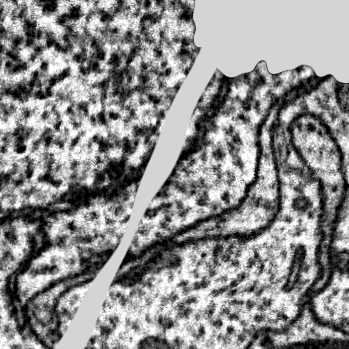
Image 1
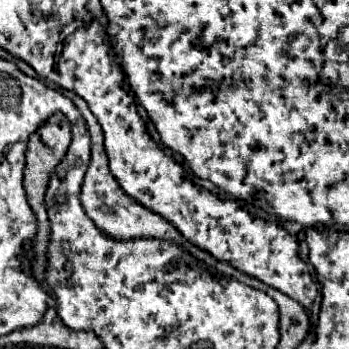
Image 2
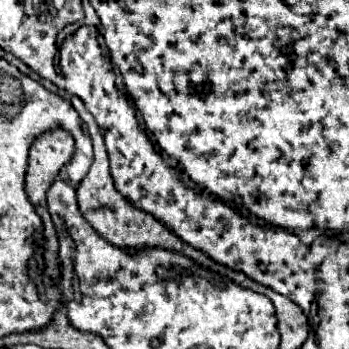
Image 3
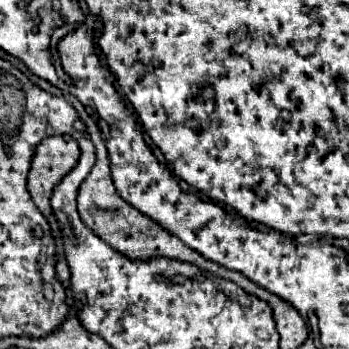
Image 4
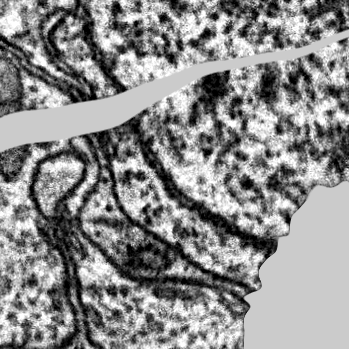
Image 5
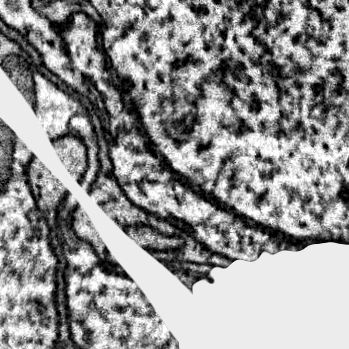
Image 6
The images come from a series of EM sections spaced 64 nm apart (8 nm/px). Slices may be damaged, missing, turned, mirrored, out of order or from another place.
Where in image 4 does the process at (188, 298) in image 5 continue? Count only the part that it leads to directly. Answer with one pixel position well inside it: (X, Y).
(193, 337)

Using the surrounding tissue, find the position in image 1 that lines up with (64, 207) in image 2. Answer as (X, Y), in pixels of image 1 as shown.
(299, 214)

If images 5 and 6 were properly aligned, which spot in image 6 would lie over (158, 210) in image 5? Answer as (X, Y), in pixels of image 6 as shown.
(162, 191)

